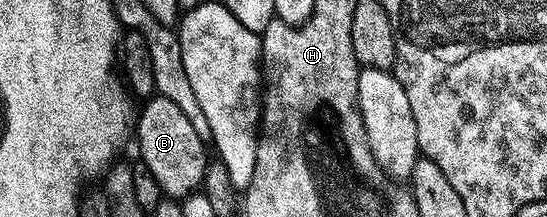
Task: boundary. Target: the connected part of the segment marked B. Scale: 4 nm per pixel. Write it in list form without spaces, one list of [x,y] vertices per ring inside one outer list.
[[[153,95],[143,105],[144,110],[141,113],[139,110],[134,121],[134,141],[140,144],[139,160],[150,167],[150,175],[158,179],[158,187],[165,198],[189,197],[203,186],[204,173],[208,170],[210,153],[205,138],[194,131],[190,119],[186,119],[186,115],[182,115],[181,109],[175,103],[170,103],[170,99]]]

